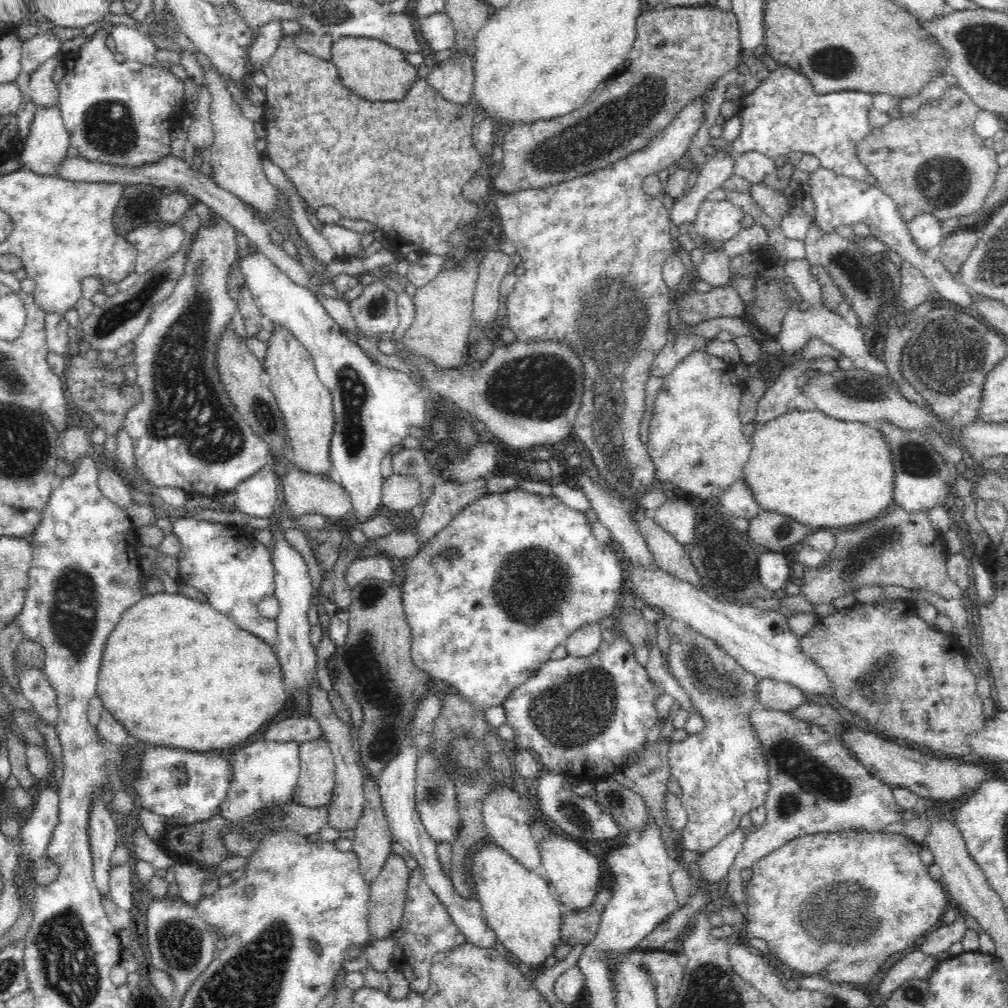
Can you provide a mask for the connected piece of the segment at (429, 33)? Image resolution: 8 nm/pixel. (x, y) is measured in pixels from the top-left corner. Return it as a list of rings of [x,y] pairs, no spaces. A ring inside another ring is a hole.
[[[445,13],[418,18],[417,22],[419,22],[420,31],[422,31],[426,42],[435,53],[453,48],[455,29],[451,19]]]

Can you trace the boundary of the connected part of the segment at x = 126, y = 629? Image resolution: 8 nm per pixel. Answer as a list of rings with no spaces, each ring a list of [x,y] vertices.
[[[166,591],[144,595],[134,606],[122,614],[122,618],[111,631],[104,646],[96,693],[103,702],[104,708],[108,709],[132,736],[142,739],[150,745],[158,745],[152,744],[152,742],[170,742],[170,747],[184,746],[184,748],[178,749],[191,751],[218,750],[230,746],[232,743],[248,740],[248,736],[256,732],[262,724],[266,724],[268,720],[272,720],[276,714],[280,714],[286,708],[289,697],[287,691],[284,691],[282,669],[277,654],[272,650],[270,644],[263,642],[254,634],[238,628],[232,619],[222,614],[219,608],[213,607],[209,602],[200,602],[198,599],[189,598],[181,593],[170,594]]]

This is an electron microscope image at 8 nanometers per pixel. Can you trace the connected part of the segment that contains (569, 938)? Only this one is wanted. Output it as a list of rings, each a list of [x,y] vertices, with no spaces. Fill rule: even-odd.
[[[594,900],[586,911],[564,915],[558,945],[564,942],[572,947],[578,943],[586,946],[595,937],[603,911],[609,903],[610,900]]]

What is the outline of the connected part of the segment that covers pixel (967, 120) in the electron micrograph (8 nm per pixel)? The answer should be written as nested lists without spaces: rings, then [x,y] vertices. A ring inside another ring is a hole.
[[[958,85],[948,86],[936,100],[927,101],[912,114],[890,119],[880,128],[872,127],[855,148],[855,154],[866,166],[872,181],[892,197],[904,222],[920,212],[928,212],[941,222],[969,215],[979,210],[992,191],[998,173],[997,152],[984,145],[985,138],[975,131],[979,106]]]

